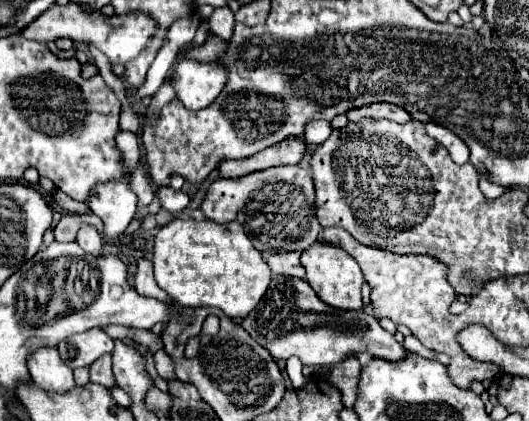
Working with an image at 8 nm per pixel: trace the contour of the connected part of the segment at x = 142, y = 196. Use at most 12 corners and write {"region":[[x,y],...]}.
{"region":[[141,162],[131,176],[131,190],[137,194],[141,212],[155,198],[155,190]]}

